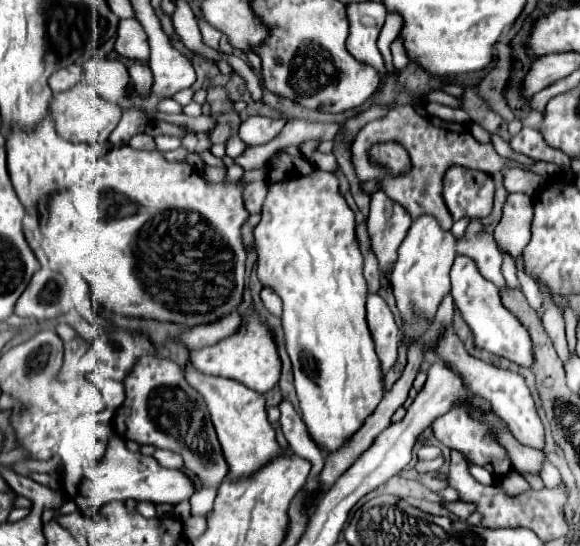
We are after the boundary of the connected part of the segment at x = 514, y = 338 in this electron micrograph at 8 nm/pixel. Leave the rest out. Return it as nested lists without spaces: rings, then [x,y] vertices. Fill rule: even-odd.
[[[457,256],[455,262],[453,262],[453,268],[451,268],[451,296],[455,300],[455,306],[461,310],[463,320],[473,330],[477,348],[483,348],[483,350],[493,352],[497,356],[509,358],[511,362],[517,362],[523,368],[529,368],[533,364],[531,338],[529,338],[527,330],[503,306],[503,302],[499,298],[499,288],[491,280],[481,276],[477,264],[469,256]]]

